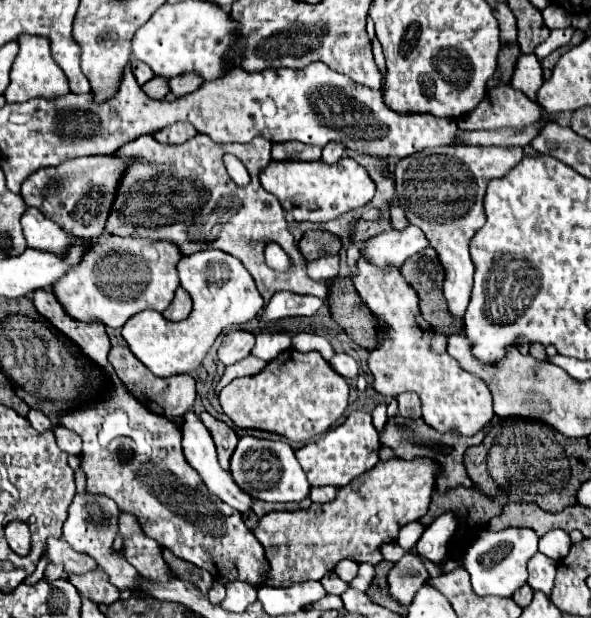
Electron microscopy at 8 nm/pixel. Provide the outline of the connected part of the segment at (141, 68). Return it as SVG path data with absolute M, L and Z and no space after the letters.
M132 60L130 68L132 68L132 72L134 72L134 76L136 76L136 80L138 80L138 84L140 84L140 86L142 86L144 82L148 82L150 78L154 78L154 72L150 70L150 66L142 64L140 60Z

